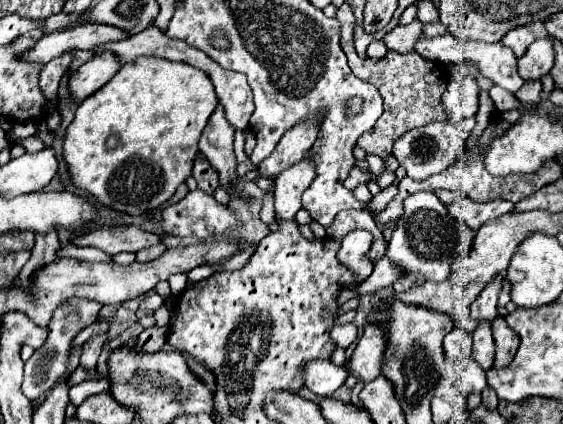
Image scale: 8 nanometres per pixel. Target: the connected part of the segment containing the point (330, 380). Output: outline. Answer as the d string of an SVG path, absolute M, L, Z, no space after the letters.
M311 359L305 365L305 381L303 385L319 397L331 395L345 383L349 371L345 367L333 365L329 359Z

